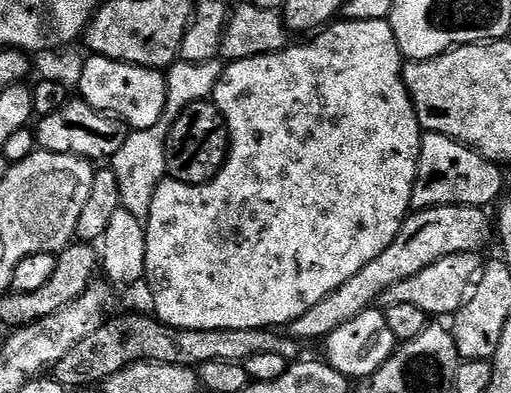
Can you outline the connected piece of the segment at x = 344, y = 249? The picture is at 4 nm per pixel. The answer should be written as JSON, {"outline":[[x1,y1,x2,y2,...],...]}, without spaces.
{"outline":[[340,19,319,30,315,36,305,41,308,41,305,45,292,43,289,44,288,48,277,53,258,55,254,59,242,59,241,61,225,64,218,83,210,94,217,111,219,111,220,116,224,119,224,127,228,135,228,147,224,158,224,166,216,172,216,178,213,181,207,181,205,185,184,185,181,181,165,179,161,181,160,186,154,191,154,197,150,199,148,220,144,222,144,234,146,235,144,281,146,282,146,286,148,285,149,291,152,292,153,310,151,309,151,312,156,320,161,321,162,324,178,327,179,329,201,329,202,331,218,331,219,329,275,330,277,327,280,327,276,325,287,327,292,324,294,319,298,319,298,315,306,315,306,311,310,311,310,307,314,307,321,299,326,299,326,295,330,295,330,291,338,291,338,287,342,287,342,283,346,283,346,279,354,279,354,275,358,275,358,271,362,271,362,267,366,267,366,263,370,263,370,259,378,259,378,255,382,255,382,251,386,251,386,247,390,247,390,243,394,243,394,235,398,235,405,217,408,216,412,209,412,188,414,187,414,179,416,178,416,160,420,154,422,130,416,118,412,100,404,87,402,54,398,43,394,39,391,20,366,19,365,21,345,21]]}

